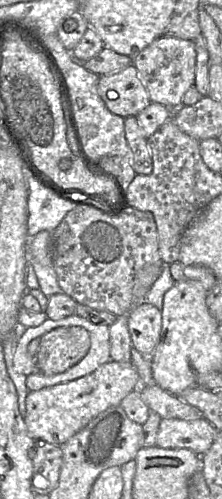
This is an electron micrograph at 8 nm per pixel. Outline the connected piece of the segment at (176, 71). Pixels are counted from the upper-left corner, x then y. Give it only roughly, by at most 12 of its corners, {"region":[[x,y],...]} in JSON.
{"region":[[161,36],[133,58],[151,102],[184,107],[194,40]]}

